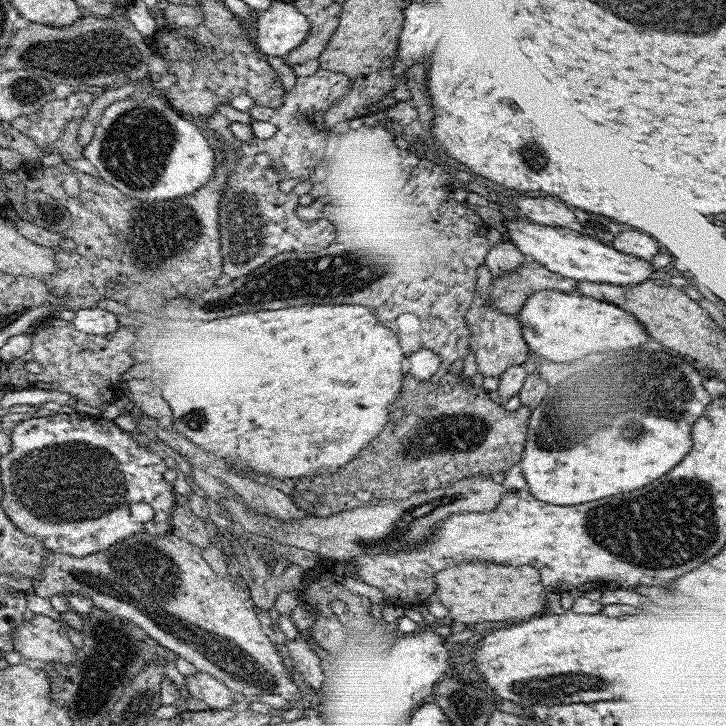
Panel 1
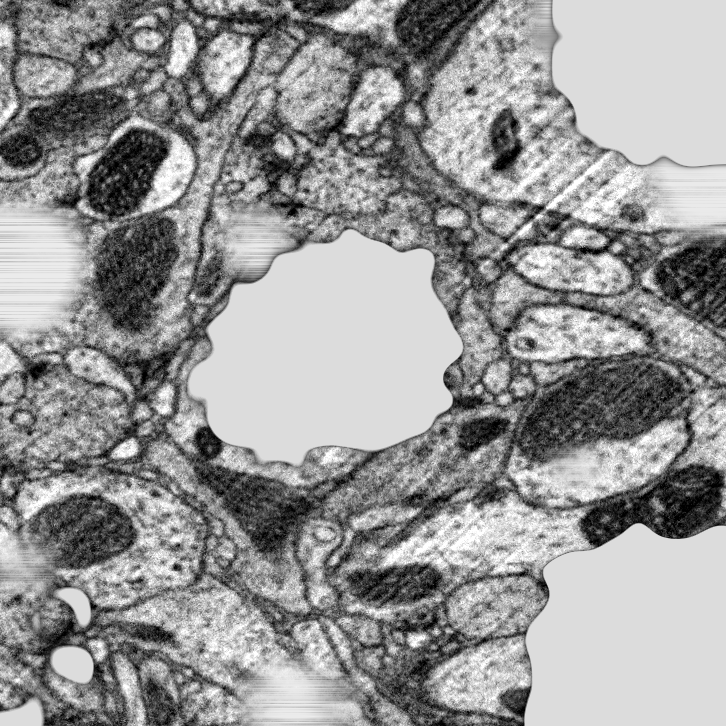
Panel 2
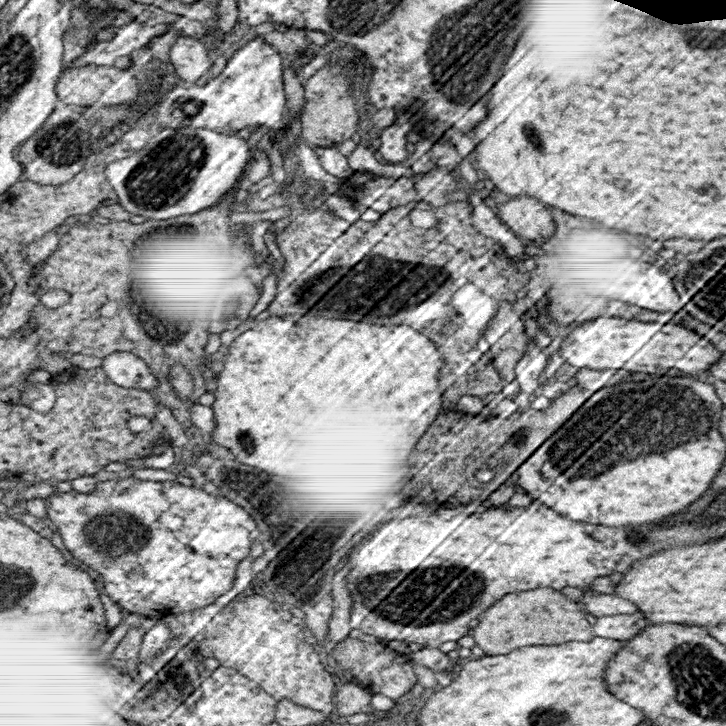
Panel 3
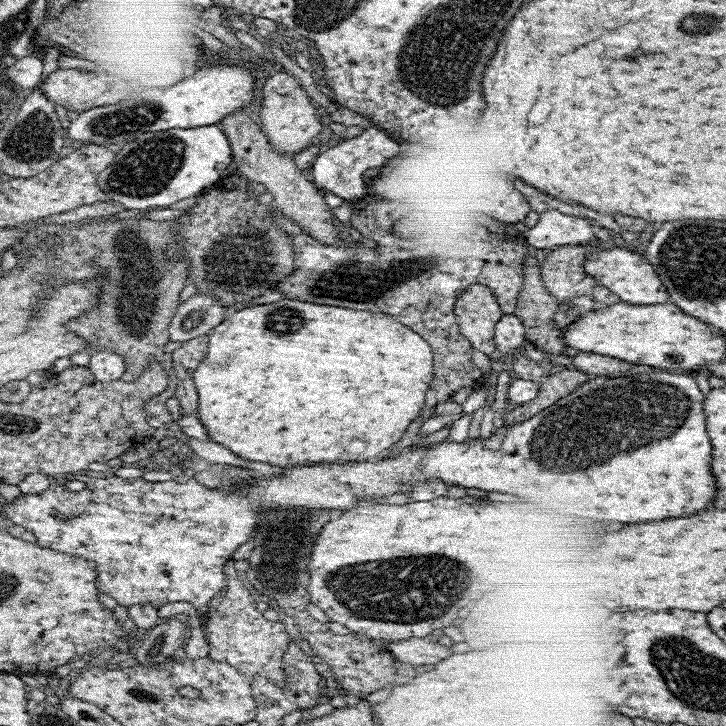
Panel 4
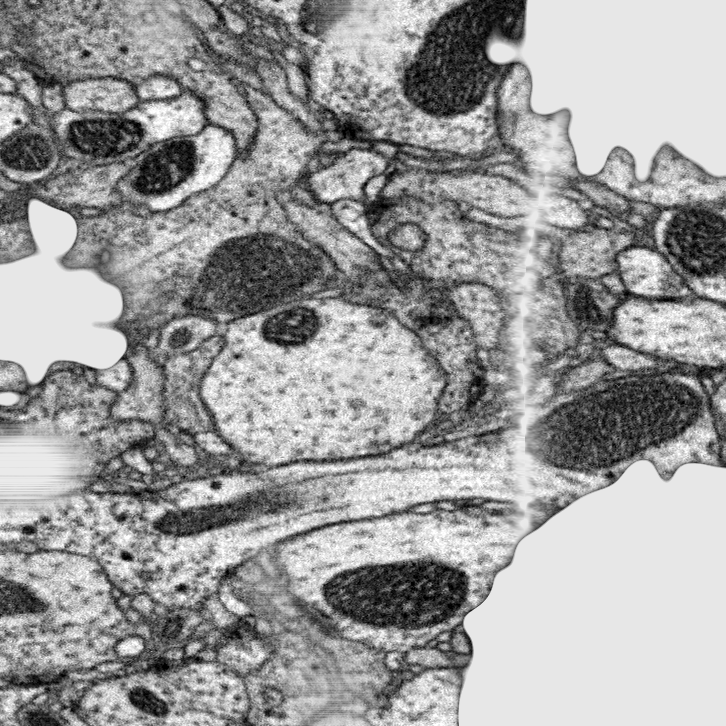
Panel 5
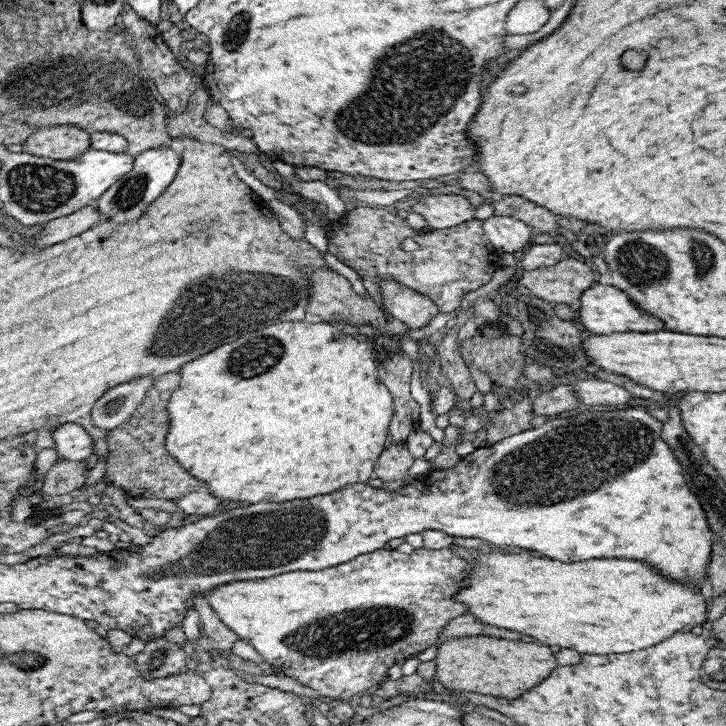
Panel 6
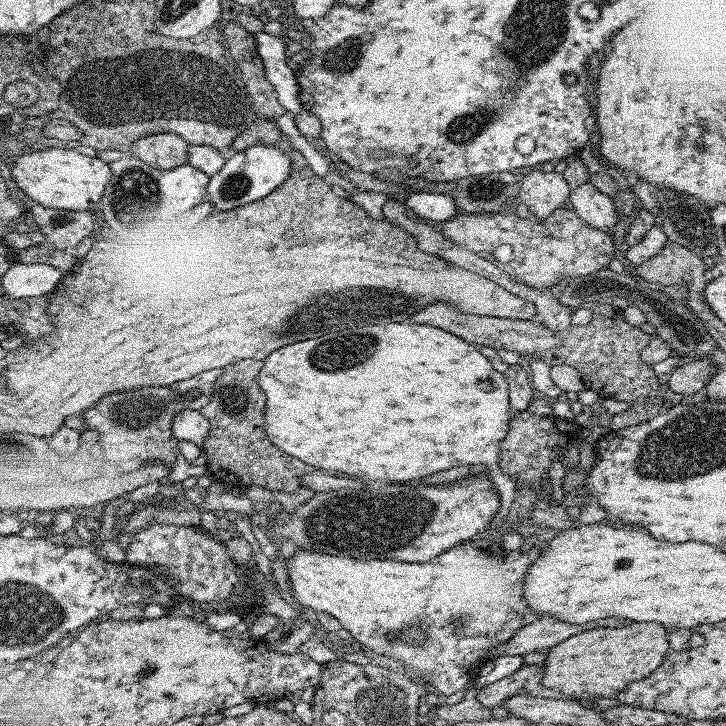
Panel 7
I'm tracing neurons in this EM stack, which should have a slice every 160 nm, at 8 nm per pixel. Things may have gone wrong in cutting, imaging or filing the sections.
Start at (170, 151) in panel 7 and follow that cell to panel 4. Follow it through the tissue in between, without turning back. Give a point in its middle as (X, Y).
(78, 90)

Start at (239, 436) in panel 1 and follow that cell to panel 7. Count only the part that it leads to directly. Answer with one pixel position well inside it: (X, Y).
(386, 400)

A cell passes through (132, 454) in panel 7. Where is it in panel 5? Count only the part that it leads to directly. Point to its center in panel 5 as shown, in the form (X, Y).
(185, 334)

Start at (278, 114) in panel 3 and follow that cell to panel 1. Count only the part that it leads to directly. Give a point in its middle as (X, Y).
(283, 28)

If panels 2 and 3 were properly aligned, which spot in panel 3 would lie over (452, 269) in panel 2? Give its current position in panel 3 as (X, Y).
(481, 278)

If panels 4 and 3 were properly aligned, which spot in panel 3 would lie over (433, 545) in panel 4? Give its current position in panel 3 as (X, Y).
(457, 554)

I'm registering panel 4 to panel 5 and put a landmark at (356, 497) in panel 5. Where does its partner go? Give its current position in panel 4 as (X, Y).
(357, 491)

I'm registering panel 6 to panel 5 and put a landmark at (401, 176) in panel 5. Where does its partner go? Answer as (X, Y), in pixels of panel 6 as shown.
(340, 197)

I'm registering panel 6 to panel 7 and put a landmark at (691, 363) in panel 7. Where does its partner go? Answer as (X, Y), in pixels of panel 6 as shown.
(584, 376)

